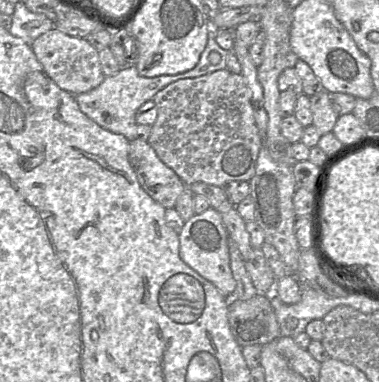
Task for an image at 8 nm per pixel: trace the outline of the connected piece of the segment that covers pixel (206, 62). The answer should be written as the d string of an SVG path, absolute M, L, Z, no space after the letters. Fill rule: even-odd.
M208 20L207 44L200 55L199 62L193 69L175 75L161 75L147 78L138 74L136 66L121 67L116 74L105 77L98 87L85 93L74 95L80 110L103 129L112 133L122 134L129 141L136 139L138 125L136 123L137 110L144 103L152 100L156 93L170 83L181 79L200 77L223 69L235 74L241 74L241 65L232 50L224 50L217 44L215 40L217 29L212 21ZM211 52L218 52L221 55L221 61L218 64L212 64L210 62L209 55Z

